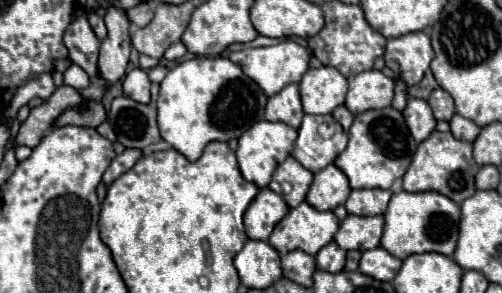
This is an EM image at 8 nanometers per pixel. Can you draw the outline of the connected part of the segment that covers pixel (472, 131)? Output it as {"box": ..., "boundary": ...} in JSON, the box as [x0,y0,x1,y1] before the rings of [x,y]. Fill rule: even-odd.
{"box":[450,114,480,142],"boundary":[[[458,114],[450,120],[450,128],[452,128],[452,134],[456,138],[466,140],[466,142],[474,142],[476,136],[480,134],[480,128],[472,120],[468,120],[464,116],[458,116]]]}

